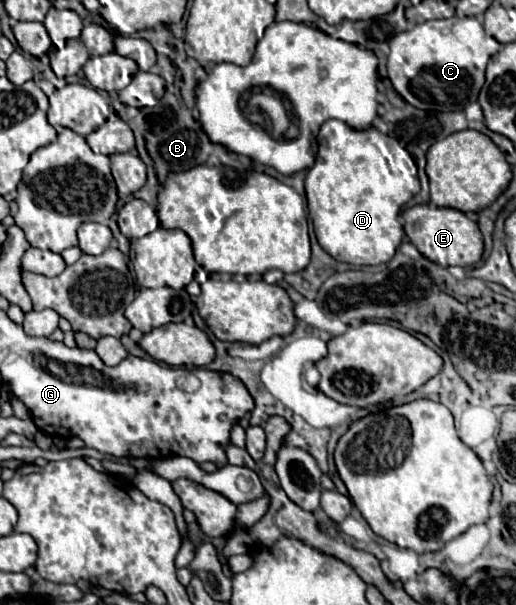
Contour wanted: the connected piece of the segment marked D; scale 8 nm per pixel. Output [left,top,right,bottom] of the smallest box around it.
[305,120,419,266]

